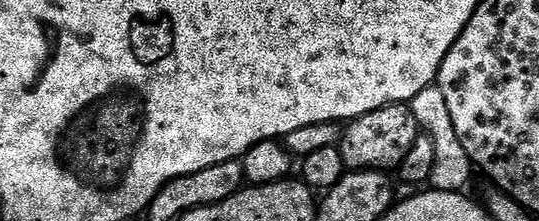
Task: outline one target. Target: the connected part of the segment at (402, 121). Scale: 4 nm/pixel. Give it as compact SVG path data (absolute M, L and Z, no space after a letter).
M391 103L388 107L377 109L373 113L365 113L359 119L350 120L342 128L338 148L345 161L348 172L382 171L394 172L405 161L409 149L413 149L413 141L421 134L421 128L405 103Z

